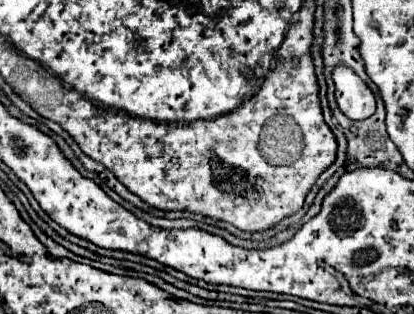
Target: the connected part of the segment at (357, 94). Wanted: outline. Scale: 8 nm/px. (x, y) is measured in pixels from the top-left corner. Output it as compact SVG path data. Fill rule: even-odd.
M337 66L333 72L335 98L345 116L365 120L375 112L375 98L369 86L347 66Z

